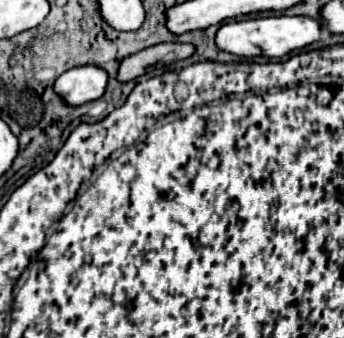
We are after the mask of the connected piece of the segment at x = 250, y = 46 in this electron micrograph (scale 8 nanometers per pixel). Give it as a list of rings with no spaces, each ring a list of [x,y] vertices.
[[[258,17],[258,19],[246,19],[246,21],[234,21],[226,23],[218,29],[216,41],[218,49],[240,55],[240,57],[282,57],[290,51],[302,49],[314,41],[318,41],[320,35],[320,21],[312,17]]]

